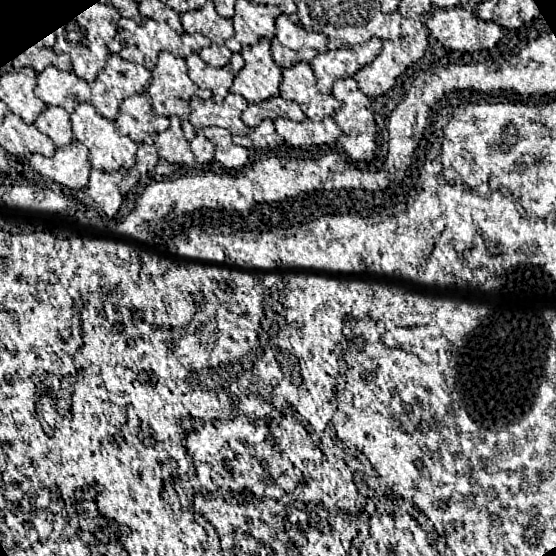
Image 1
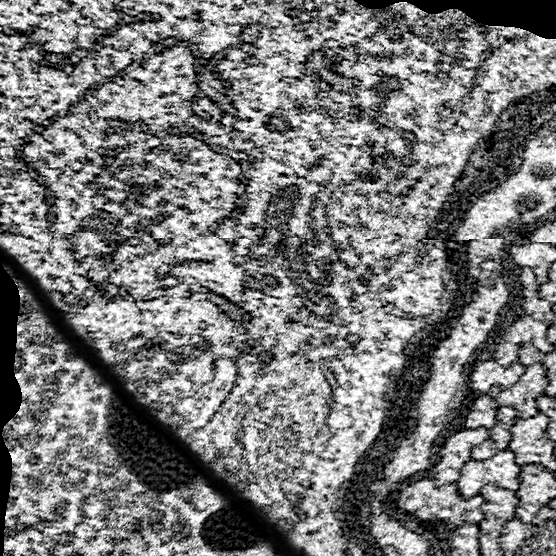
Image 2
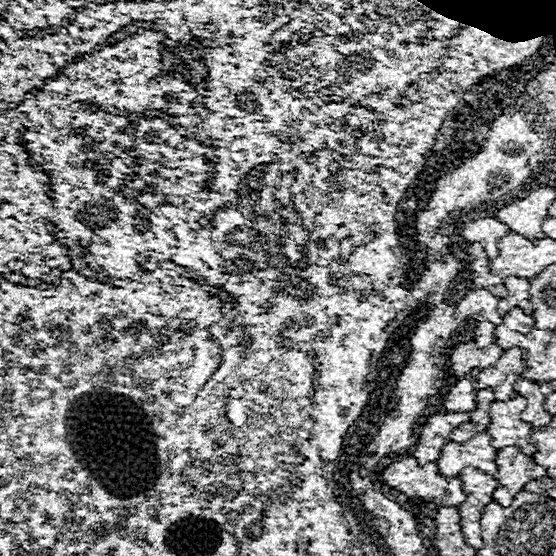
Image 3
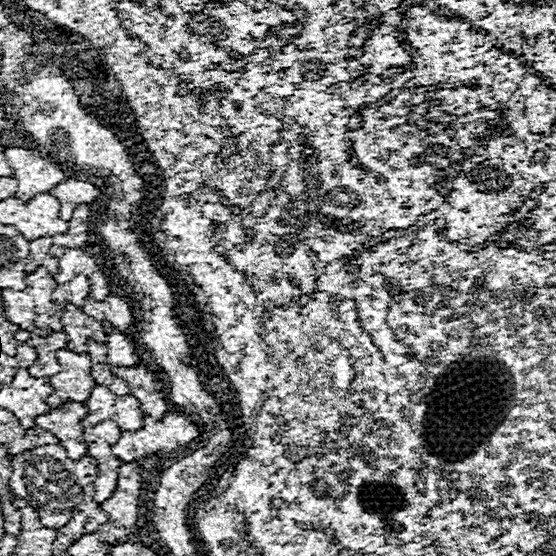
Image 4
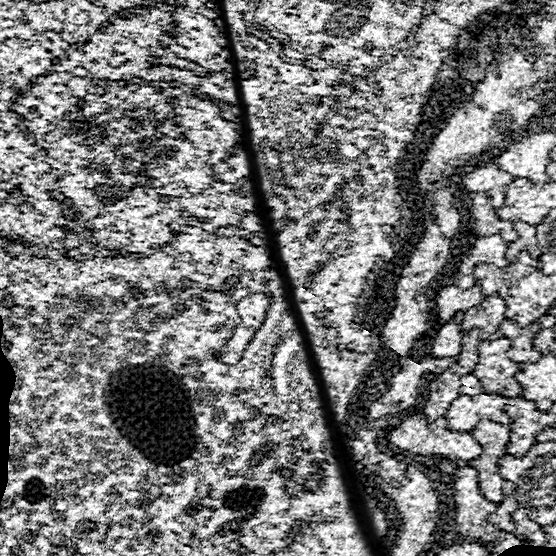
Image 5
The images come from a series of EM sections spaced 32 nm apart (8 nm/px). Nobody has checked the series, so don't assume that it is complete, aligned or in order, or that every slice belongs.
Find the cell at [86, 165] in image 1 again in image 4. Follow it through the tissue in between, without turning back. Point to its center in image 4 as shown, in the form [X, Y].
[34, 175]

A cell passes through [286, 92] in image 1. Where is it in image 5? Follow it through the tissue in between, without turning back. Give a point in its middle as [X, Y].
[467, 411]

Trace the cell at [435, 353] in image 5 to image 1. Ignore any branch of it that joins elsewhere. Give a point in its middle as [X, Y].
[265, 135]

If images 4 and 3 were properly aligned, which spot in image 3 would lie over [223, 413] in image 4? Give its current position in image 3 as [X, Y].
[354, 457]

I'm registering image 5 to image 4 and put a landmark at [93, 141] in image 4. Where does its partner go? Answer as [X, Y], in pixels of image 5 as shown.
[468, 129]

